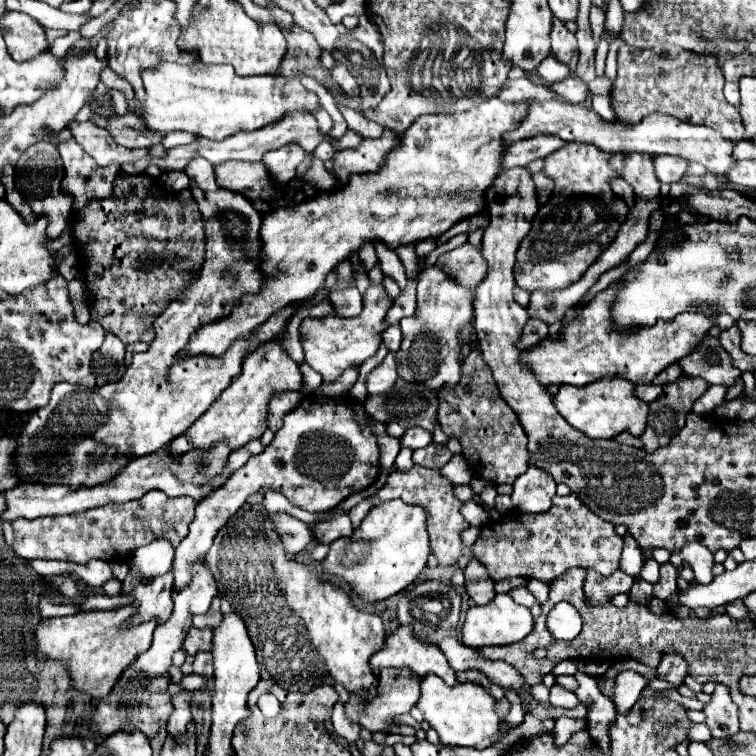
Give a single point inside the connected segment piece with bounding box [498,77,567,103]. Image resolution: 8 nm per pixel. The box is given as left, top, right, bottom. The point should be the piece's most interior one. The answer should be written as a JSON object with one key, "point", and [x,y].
{"point":[523,89]}

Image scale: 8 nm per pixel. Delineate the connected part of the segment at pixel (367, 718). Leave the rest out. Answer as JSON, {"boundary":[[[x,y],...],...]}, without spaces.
{"boundary":[[[384,669],[384,671],[380,671],[380,677],[378,677],[376,695],[372,699],[366,699],[362,695],[350,693],[350,699],[344,705],[344,711],[346,711],[348,719],[352,719],[360,727],[376,733],[376,731],[386,731],[388,727],[392,727],[394,719],[398,715],[410,713],[410,709],[416,705],[418,697],[420,697],[420,681],[412,679],[412,675],[406,669]]]}

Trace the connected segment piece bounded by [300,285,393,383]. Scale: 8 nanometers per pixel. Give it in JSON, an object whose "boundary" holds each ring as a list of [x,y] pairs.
{"boundary":[[[370,285],[363,294],[363,309],[358,317],[340,319],[334,313],[322,319],[304,319],[300,333],[306,337],[302,341],[306,363],[324,377],[324,383],[336,381],[348,367],[360,367],[368,357],[378,351],[380,335],[386,329],[385,317],[393,301],[386,297],[382,285]]]}

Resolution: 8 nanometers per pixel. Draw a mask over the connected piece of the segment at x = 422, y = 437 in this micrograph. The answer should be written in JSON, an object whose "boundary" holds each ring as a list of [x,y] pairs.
{"boundary":[[[412,427],[412,429],[406,429],[406,433],[400,437],[400,447],[408,447],[412,451],[416,449],[422,449],[426,445],[432,443],[432,435],[420,427]]]}

